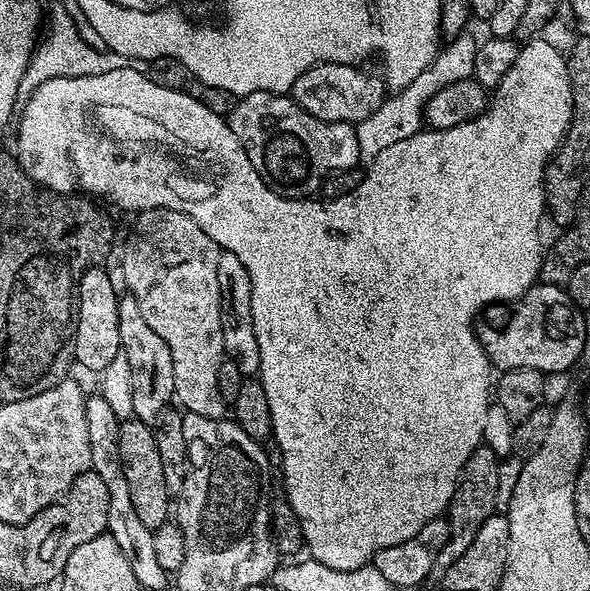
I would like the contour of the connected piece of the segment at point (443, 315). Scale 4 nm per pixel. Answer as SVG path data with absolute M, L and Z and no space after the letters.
M530 38L530 39L527 39L527 40L526 40L526 41L525 41L525 43L523 43L523 44L522 44L522 45L521 45L521 48L520 48L520 51L519 51L519 53L518 53L518 57L517 57L517 58L516 58L516 60L515 60L515 64L514 64L514 65L513 65L513 66L512 66L512 68L511 68L511 69L510 69L510 70L508 70L508 72L507 72L507 74L505 74L505 76L503 76L503 78L502 78L502 79L501 79L501 80L499 80L499 81L498 81L498 87L497 87L497 88L495 88L495 89L493 89L493 92L492 92L492 99L491 99L491 100L490 100L490 101L489 101L489 104L488 104L488 107L487 107L487 109L486 109L486 111L485 111L485 112L483 112L483 113L482 113L482 115L480 115L480 116L477 116L477 118L476 118L476 119L475 119L475 120L465 120L465 122L463 122L463 124L461 124L461 125L460 125L460 126L452 126L452 127L451 127L451 128L435 128L435 129L433 129L433 130L423 130L423 131L421 131L421 132L418 132L418 133L416 133L416 135L415 135L415 136L413 136L413 137L412 137L412 138L404 138L404 142L395 142L395 143L394 143L394 145L392 145L392 146L388 146L388 147L387 147L387 148L386 148L386 149L385 149L385 150L380 150L380 154L376 154L376 158L375 158L375 159L374 159L374 161L372 161L372 163L370 163L370 164L367 164L367 165L365 165L365 168L364 168L364 171L363 171L363 172L362 172L362 181L360 181L360 182L359 182L359 184L358 184L358 185L357 185L357 186L356 186L356 187L354 187L354 188L353 188L353 189L352 189L352 191L351 191L351 192L346 192L346 193L344 193L344 194L343 194L343 196L336 196L336 197L333 197L333 198L291 198L291 197L289 197L289 196L287 196L287 195L285 195L285 194L283 194L283 193L281 193L281 192L279 192L279 191L277 191L277 190L275 190L275 189L273 189L273 188L271 188L271 187L270 187L270 185L269 185L269 184L267 184L267 183L266 183L266 181L265 181L265 180L263 180L263 179L262 179L262 175L261 175L261 174L259 174L259 172L258 172L258 171L257 171L257 170L256 170L256 166L252 166L252 162L250 162L250 161L249 161L249 160L248 160L248 156L247 156L247 155L246 155L246 153L245 153L245 150L244 150L244 147L242 147L242 145L241 145L241 144L240 144L240 142L239 142L239 141L238 141L238 140L237 140L237 138L236 138L236 136L235 136L235 134L232 134L232 130L231 130L231 129L230 129L230 128L229 128L229 126L228 126L228 124L227 124L227 117L224 117L224 116L217 116L217 115L216 115L216 114L215 114L215 112L213 112L213 111L212 111L212 110L208 110L208 106L204 106L204 105L203 105L203 104L201 104L201 103L200 103L200 102L196 102L196 98L192 98L192 97L191 97L191 96L189 96L189 95L188 95L188 94L184 94L184 93L183 93L183 92L180 92L180 91L178 91L178 89L177 89L177 88L165 88L165 87L164 87L164 86L156 86L156 82L152 82L152 81L151 81L151 80L150 80L150 79L148 79L148 77L147 77L147 76L146 76L146 74L144 74L144 73L137 73L137 72L136 72L136 70L134 70L134 69L130 69L130 68L126 68L126 69L120 69L120 70L113 70L113 71L109 71L109 72L108 72L108 74L92 74L92 76L91 76L91 77L56 77L56 78L52 78L52 79L51 79L51 80L50 80L50 81L46 81L46 82L44 82L44 83L43 83L43 84L42 84L42 85L41 85L41 86L40 86L40 87L39 87L39 88L38 88L38 89L36 89L36 90L35 90L35 91L34 91L34 92L33 92L33 94L32 94L32 95L30 95L30 96L29 96L29 97L27 97L27 98L26 98L26 99L25 99L25 100L24 100L24 103L23 103L23 104L22 104L22 105L21 105L21 108L20 108L20 115L19 115L19 116L18 116L18 117L17 117L17 120L16 120L16 128L17 128L17 124L18 124L18 152L17 152L17 151L16 151L16 159L17 159L17 161L18 161L18 163L19 163L19 164L21 164L21 165L22 165L22 169L24 169L24 170L25 170L25 171L26 171L26 173L27 173L27 174L29 174L29 175L30 175L30 176L31 176L31 178L32 178L32 179L33 179L33 180L35 180L35 181L36 181L36 183L37 183L37 184L40 184L40 185L42 185L42 187L43 187L43 188L50 188L50 189L51 189L51 190L52 190L52 191L54 191L54 192L65 192L65 193L67 193L67 194L70 194L70 193L73 193L73 192L74 192L74 191L75 191L75 189L77 189L77 191L78 191L78 192L79 192L79 193L82 193L82 194L89 194L89 195L90 195L90 196L91 196L91 197L94 197L94 198L99 198L99 197L98 197L98 196L103 196L103 198L104 198L104 199L106 199L106 200L111 200L111 202L112 202L112 203L114 203L114 204L115 204L115 206L116 206L116 207L118 207L118 208L127 208L127 210L128 210L128 211L130 211L130 214L137 214L137 213L139 213L139 212L141 212L141 211L143 211L143 210L145 210L145 209L147 209L147 208L167 208L167 209L168 209L168 210L180 210L180 211L181 211L181 212L183 212L183 213L184 213L184 214L188 214L188 215L189 215L189 216L191 216L191 217L192 217L192 219L193 219L193 220L194 220L194 221L195 221L195 222L197 222L197 223L198 223L198 225L199 225L199 226L200 226L200 230L204 230L204 234L208 234L208 238L212 238L212 239L213 239L213 240L217 240L217 241L218 241L218 246L219 246L219 249L222 249L222 250L225 250L225 251L228 251L228 252L231 252L231 253L232 253L232 254L236 254L236 258L240 258L240 262L244 262L244 270L248 270L248 278L249 278L249 279L250 279L250 281L251 281L251 282L252 282L252 326L253 326L253 327L254 327L254 329L255 329L255 330L256 330L256 342L257 342L257 343L258 343L258 345L259 345L259 346L260 346L260 366L259 366L259 367L258 367L258 371L257 371L257 375L258 375L258 376L259 376L259 377L260 377L260 379L261 379L261 381L262 381L262 385L263 385L263 386L264 386L264 394L268 394L268 406L269 406L269 407L270 407L270 409L271 409L271 410L272 410L272 426L273 426L273 427L274 427L274 431L273 431L273 433L272 433L272 440L273 440L273 443L275 443L275 442L276 442L276 443L278 443L278 448L279 448L279 450L280 450L280 451L282 451L282 480L283 480L283 482L284 482L284 483L286 483L286 492L284 492L284 499L285 499L285 500L287 500L287 501L288 501L288 503L289 503L289 504L290 504L290 505L291 505L291 506L292 506L292 510L296 510L296 514L297 514L297 515L298 515L298 517L299 517L299 518L300 518L300 522L301 522L301 523L302 523L302 533L303 533L303 534L304 534L304 538L305 538L305 539L306 539L306 543L305 543L305 547L306 547L306 548L307 548L307 549L308 549L308 552L309 552L309 548L310 548L310 552L309 552L309 555L310 555L310 556L311 556L311 557L313 557L313 559L315 559L315 560L319 560L319 561L320 561L320 563L322 563L322 564L323 564L323 565L324 565L324 566L328 566L328 567L329 567L329 568L331 568L331 569L332 569L332 570L340 570L340 571L341 571L341 572L347 572L347 571L348 571L348 570L356 570L356 569L357 569L357 568L365 568L365 567L367 567L367 565L369 565L369 564L370 564L370 563L371 563L371 561L373 561L373 558L374 558L374 555L375 555L375 554L376 554L376 553L377 553L377 552L379 552L379 551L380 551L380 550L388 550L388 546L396 546L396 545L397 545L397 544L398 544L398 543L399 543L399 542L408 542L408 538L412 538L412 534L416 534L416 533L417 533L417 532L418 532L418 531L419 531L419 530L421 530L421 528L423 528L423 526L428 526L428 522L432 522L432 521L433 521L433 520L437 520L437 519L439 519L439 517L441 517L441 516L442 516L442 515L443 515L443 513L445 513L445 512L446 512L446 511L447 511L447 509L449 509L449 506L450 506L450 500L451 500L451 498L453 498L453 496L454 496L454 491L455 491L455 490L456 490L456 486L457 486L457 485L458 485L458 479L459 479L459 478L460 478L460 474L461 474L461 473L462 473L462 467L463 467L463 466L464 466L464 462L468 462L468 458L469 458L469 457L470 457L470 456L471 456L471 455L472 455L472 453L473 453L473 452L475 452L475 451L476 451L476 450L477 450L477 448L479 448L479 447L480 447L480 445L481 445L481 444L482 444L482 443L483 443L483 440L482 440L482 435L484 435L484 434L485 434L485 432L486 432L486 419L488 419L488 418L489 418L489 416L490 416L490 404L491 404L491 408L492 408L492 376L491 376L491 380L490 380L490 372L491 372L491 373L492 373L492 365L491 365L491 362L490 362L490 357L489 357L489 355L488 355L488 352L487 352L487 349L486 349L486 348L485 348L485 347L484 347L484 344L481 344L481 342L480 342L480 341L478 341L478 340L477 340L477 338L476 338L476 337L474 337L474 315L476 315L476 314L477 314L477 312L478 312L478 311L480 311L480 310L481 310L481 308L486 308L486 307L488 307L488 306L489 306L489 304L494 304L494 303L496 303L496 302L497 302L497 300L510 300L510 301L509 301L509 302L514 302L514 301L517 301L517 299L518 299L518 297L520 297L520 296L523 296L523 294L525 294L525 292L526 292L526 291L528 291L528 289L530 289L530 287L531 287L531 286L532 286L532 285L534 285L534 284L535 284L535 282L536 282L536 281L537 281L537 280L538 280L538 279L539 279L539 276L540 276L540 273L541 273L541 270L542 270L542 258L543 258L543 255L544 255L544 244L543 244L543 248L542 248L542 240L541 240L541 238L540 238L540 237L538 237L538 227L540 227L540 226L541 226L541 224L542 224L542 212L543 212L543 213L544 213L544 209L545 209L545 208L546 208L546 163L547 163L547 162L549 162L549 161L550 161L550 160L551 160L551 159L552 159L552 157L553 157L553 155L554 155L554 153L555 153L555 152L557 152L557 150L558 150L558 148L559 148L559 146L560 146L560 145L562 145L562 141L563 141L563 140L565 140L565 139L566 139L566 132L567 132L567 130L569 130L569 129L570 129L570 119L571 119L571 118L572 118L572 114L573 114L573 113L574 113L574 103L573 103L573 102L572 102L572 86L571 86L571 85L570 85L570 69L569 69L569 67L568 67L568 60L567 60L567 57L566 57L566 56L565 56L565 55L563 55L563 53L562 53L562 56L561 56L561 54L560 54L560 53L558 53L558 52L557 52L557 50L556 50L556 49L554 49L554 48L553 48L553 46L552 46L552 45L550 45L550 44L549 44L549 42L548 42L548 41L546 41L546 40L542 40L542 39L543 39L543 38Z

